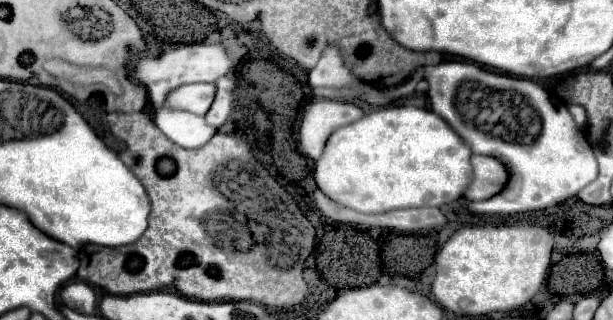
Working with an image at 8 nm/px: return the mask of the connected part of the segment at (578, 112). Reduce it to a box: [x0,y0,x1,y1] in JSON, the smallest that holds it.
[568,105,587,134]

